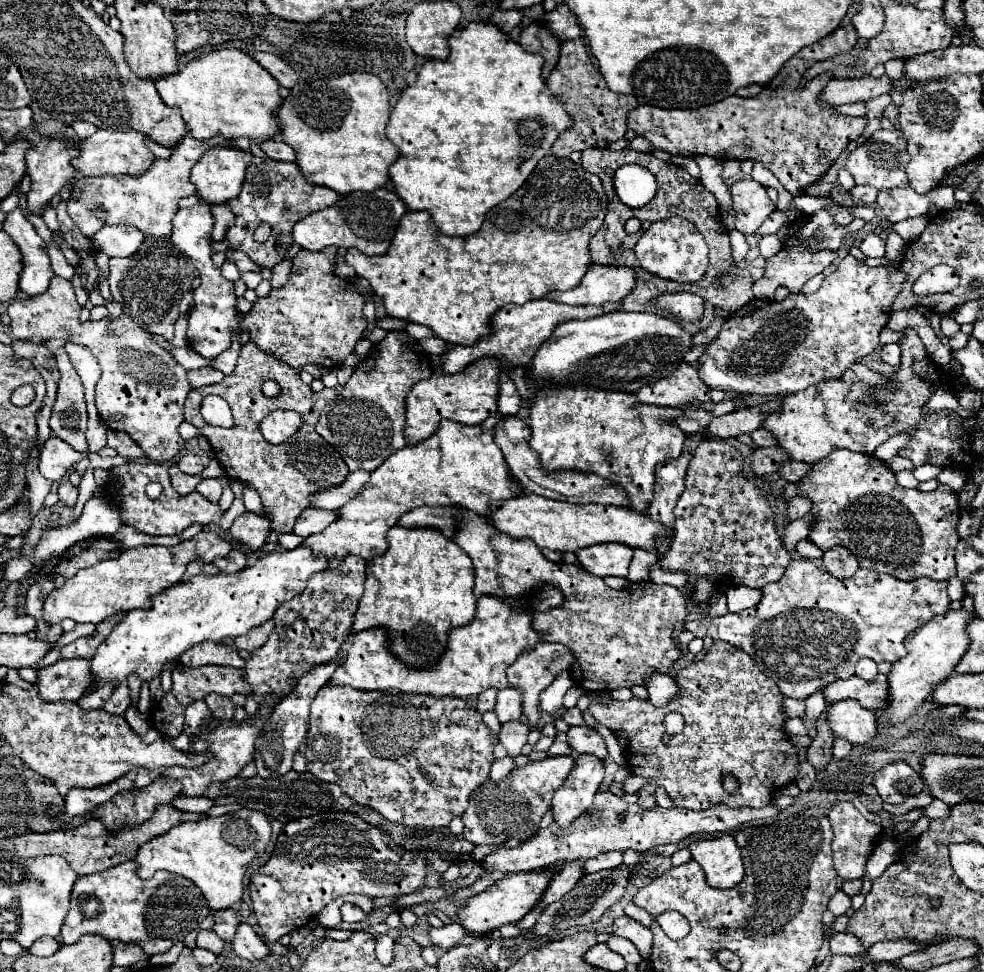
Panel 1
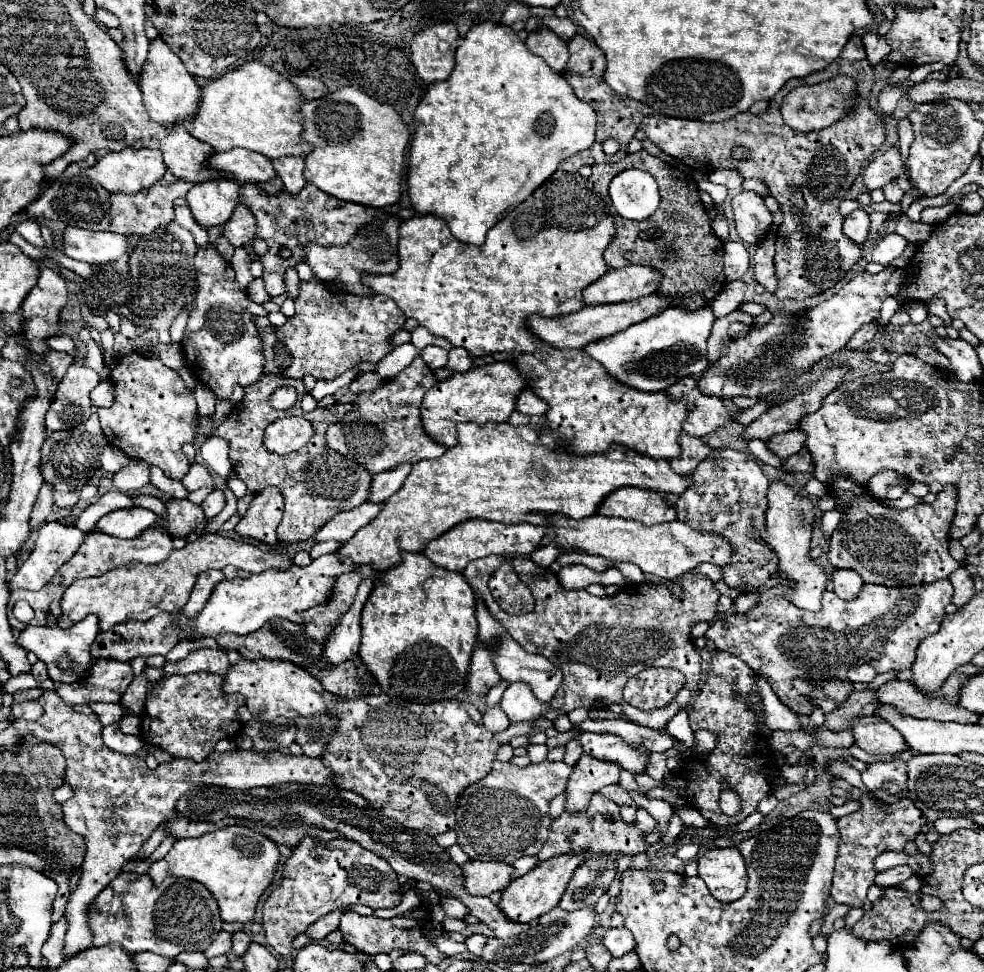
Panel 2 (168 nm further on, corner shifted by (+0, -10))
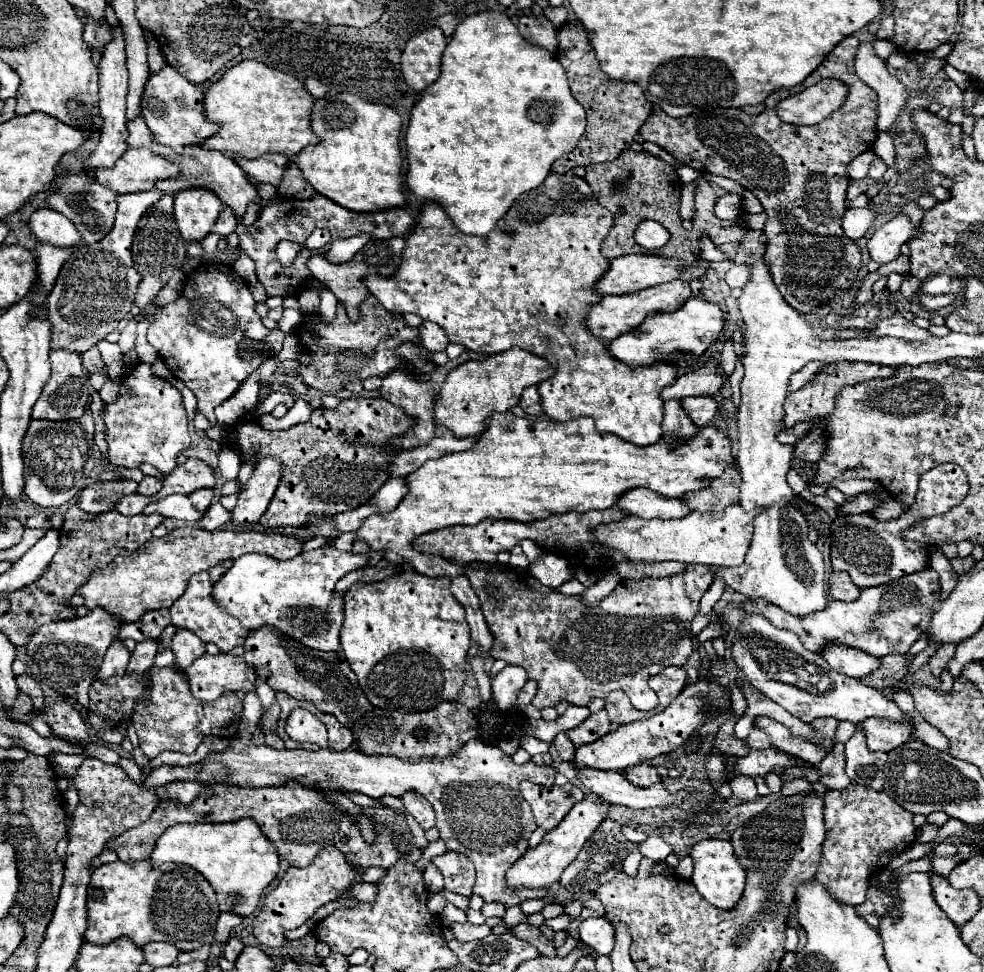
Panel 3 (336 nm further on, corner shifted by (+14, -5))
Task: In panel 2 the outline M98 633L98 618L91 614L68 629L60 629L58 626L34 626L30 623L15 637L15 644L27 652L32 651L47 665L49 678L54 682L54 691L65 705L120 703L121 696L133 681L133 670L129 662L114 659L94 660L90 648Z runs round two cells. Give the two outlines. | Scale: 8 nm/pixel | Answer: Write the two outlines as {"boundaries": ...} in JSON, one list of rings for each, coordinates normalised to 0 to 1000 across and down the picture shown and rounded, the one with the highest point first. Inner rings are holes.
{"boundaries":[[[[92,632],[69,647],[61,647],[59,644],[35,644],[30,641],[15,655],[15,663],[27,671],[33,670],[40,679],[48,684],[50,698],[53,702],[61,701],[62,703],[75,704],[87,695],[91,683],[96,681],[91,667],[100,651],[102,651],[100,636]]],[[[100,678],[90,691],[75,704],[55,702],[55,711],[69,726],[96,723],[122,723],[136,698],[131,681]]]]}

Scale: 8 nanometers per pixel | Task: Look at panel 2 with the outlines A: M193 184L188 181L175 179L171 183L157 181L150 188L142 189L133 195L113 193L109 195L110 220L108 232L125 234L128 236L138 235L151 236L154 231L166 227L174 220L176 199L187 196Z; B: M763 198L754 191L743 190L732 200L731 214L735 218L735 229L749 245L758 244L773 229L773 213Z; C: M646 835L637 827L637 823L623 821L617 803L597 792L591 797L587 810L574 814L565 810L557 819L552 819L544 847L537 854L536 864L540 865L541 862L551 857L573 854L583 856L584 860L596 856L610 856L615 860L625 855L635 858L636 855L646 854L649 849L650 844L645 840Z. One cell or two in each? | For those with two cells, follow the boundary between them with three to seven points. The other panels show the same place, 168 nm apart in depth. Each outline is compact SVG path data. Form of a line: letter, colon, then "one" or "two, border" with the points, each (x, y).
A: one
B: one
C: one

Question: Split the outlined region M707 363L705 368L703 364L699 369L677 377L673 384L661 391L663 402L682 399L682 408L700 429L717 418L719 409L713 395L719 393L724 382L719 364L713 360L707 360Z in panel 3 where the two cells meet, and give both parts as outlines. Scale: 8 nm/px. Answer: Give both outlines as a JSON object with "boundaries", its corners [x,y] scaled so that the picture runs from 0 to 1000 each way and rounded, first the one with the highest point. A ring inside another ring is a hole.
{"boundaries":[[[[718,370],[718,377],[715,374],[710,377],[710,380],[701,382],[699,385],[694,385],[688,388],[684,395],[679,398],[674,398],[672,409],[674,414],[683,410],[696,410],[703,407],[723,407],[731,404],[731,400],[735,395],[736,386],[733,384],[733,379],[725,370]]],[[[723,407],[696,408],[693,410],[693,420],[711,441],[724,436],[731,423],[728,412]]]]}

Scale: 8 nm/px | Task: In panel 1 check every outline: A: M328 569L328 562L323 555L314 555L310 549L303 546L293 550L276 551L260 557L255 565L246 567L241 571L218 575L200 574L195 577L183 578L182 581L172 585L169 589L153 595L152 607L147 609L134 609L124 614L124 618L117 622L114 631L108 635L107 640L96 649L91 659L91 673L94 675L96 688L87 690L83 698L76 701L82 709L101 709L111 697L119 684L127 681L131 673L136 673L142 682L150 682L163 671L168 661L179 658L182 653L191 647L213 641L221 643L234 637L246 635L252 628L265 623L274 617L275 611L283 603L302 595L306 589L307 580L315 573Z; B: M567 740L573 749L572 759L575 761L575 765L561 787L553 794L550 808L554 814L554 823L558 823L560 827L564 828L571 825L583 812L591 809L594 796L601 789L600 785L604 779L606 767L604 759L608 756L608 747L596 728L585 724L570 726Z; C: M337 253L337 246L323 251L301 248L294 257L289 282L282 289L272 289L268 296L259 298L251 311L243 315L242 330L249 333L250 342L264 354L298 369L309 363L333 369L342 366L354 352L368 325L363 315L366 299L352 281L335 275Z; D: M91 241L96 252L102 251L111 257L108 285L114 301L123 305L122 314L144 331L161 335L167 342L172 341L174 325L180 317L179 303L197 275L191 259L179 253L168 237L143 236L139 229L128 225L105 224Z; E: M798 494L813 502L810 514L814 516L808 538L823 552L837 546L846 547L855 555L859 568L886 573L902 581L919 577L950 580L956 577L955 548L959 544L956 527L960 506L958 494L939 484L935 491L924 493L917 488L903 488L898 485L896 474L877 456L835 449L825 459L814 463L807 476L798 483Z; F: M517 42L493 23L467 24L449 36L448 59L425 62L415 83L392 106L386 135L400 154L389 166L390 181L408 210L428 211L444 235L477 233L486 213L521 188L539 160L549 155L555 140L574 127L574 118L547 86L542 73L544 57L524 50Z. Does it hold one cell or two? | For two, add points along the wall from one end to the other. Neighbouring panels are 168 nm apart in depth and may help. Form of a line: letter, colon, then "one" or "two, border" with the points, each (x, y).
A: one
B: two, border (573, 752), (590, 753), (599, 756), (603, 760)
C: one
D: two, border (145, 236), (142, 244), (129, 256), (111, 257)
E: one
F: one

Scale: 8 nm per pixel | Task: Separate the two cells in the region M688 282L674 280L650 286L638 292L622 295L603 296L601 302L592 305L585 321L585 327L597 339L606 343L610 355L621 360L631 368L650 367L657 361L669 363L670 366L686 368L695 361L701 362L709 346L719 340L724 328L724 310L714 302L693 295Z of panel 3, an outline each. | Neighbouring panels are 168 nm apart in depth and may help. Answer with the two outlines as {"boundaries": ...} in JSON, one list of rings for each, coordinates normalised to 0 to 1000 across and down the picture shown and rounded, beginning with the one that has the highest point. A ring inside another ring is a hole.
{"boundaries":[[[[685,288],[661,294],[658,297],[648,300],[632,303],[616,303],[613,305],[611,311],[602,314],[595,330],[595,336],[607,349],[614,353],[625,350],[628,346],[641,342],[643,338],[651,335],[657,325],[671,321],[687,321],[693,317],[693,313],[701,308],[704,298],[699,290],[695,288]]],[[[703,305],[687,321],[671,321],[657,325],[651,335],[616,352],[616,358],[624,369],[631,370],[631,373],[641,379],[661,378],[668,371],[697,379],[706,371],[712,372],[712,364],[716,366],[721,356],[731,350],[736,337],[735,325],[736,319],[732,314],[720,311],[714,306]]]]}

